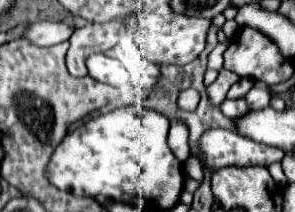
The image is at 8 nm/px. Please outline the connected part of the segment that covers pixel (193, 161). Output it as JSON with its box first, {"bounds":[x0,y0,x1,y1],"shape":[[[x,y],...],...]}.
{"bounds":[184,155,203,181],"shape":[[[190,155],[184,164],[186,174],[189,178],[197,181],[201,181],[203,179],[202,164],[196,156]]]}

